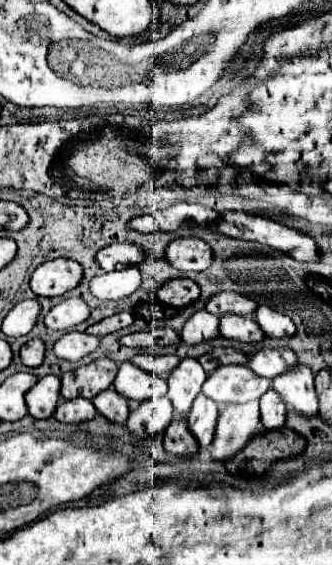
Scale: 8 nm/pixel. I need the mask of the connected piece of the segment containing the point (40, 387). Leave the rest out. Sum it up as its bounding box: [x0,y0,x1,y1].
[26,375,60,419]

